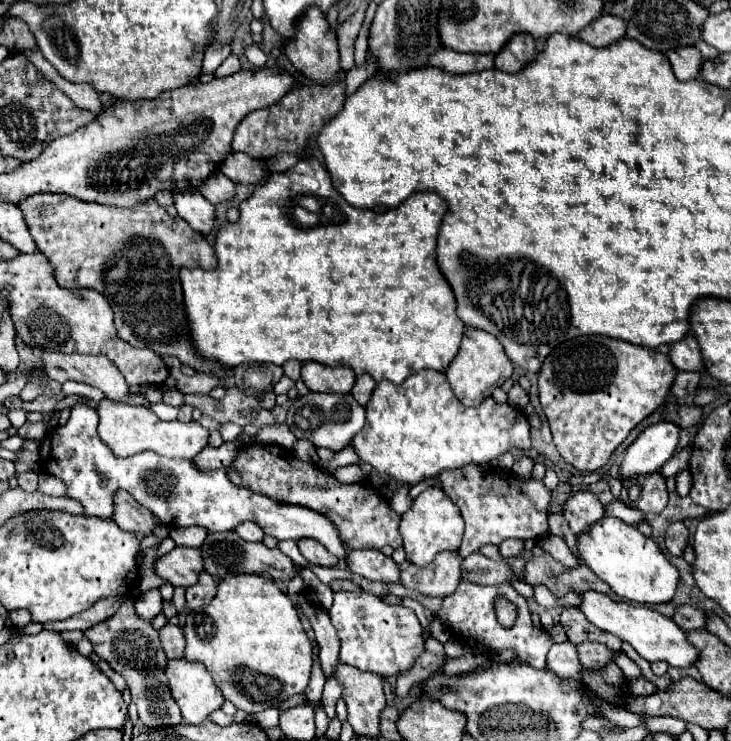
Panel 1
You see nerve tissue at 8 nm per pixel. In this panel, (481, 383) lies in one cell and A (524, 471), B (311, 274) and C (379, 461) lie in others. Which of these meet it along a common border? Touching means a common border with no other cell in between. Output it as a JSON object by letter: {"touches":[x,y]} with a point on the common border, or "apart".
{"A":"apart","B":{"touches":[457,351]},"C":{"touches":[456,396]}}

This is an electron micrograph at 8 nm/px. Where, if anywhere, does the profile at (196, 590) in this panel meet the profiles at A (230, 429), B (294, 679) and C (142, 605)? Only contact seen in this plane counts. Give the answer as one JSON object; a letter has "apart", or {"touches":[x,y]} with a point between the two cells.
{"A":"apart","B":{"touches":[211,597]},"C":"apart"}

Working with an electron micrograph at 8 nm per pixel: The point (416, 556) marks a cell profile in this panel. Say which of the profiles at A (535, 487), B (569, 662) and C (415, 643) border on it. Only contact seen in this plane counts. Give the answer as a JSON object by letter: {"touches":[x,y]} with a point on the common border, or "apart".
{"A":{"touches":[459,512]},"B":"apart","C":"apart"}

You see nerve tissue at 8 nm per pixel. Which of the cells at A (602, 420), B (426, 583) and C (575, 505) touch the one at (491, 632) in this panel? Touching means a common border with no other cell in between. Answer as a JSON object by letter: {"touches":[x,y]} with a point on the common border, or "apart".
{"A":"apart","B":{"touches":[454,592]},"C":"apart"}

